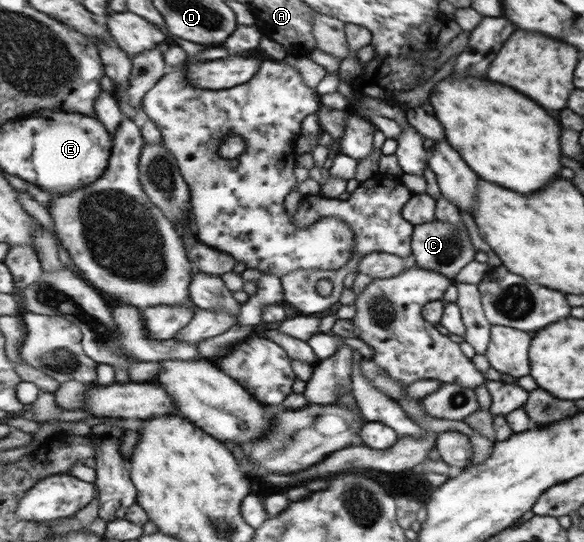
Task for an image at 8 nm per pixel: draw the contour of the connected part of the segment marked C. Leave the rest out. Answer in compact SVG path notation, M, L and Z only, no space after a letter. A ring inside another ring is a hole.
M440 219L416 226L413 233L413 260L424 270L434 270L454 280L460 270L470 261L486 263L487 253L475 252L466 229L459 229L454 223L444 222Z

